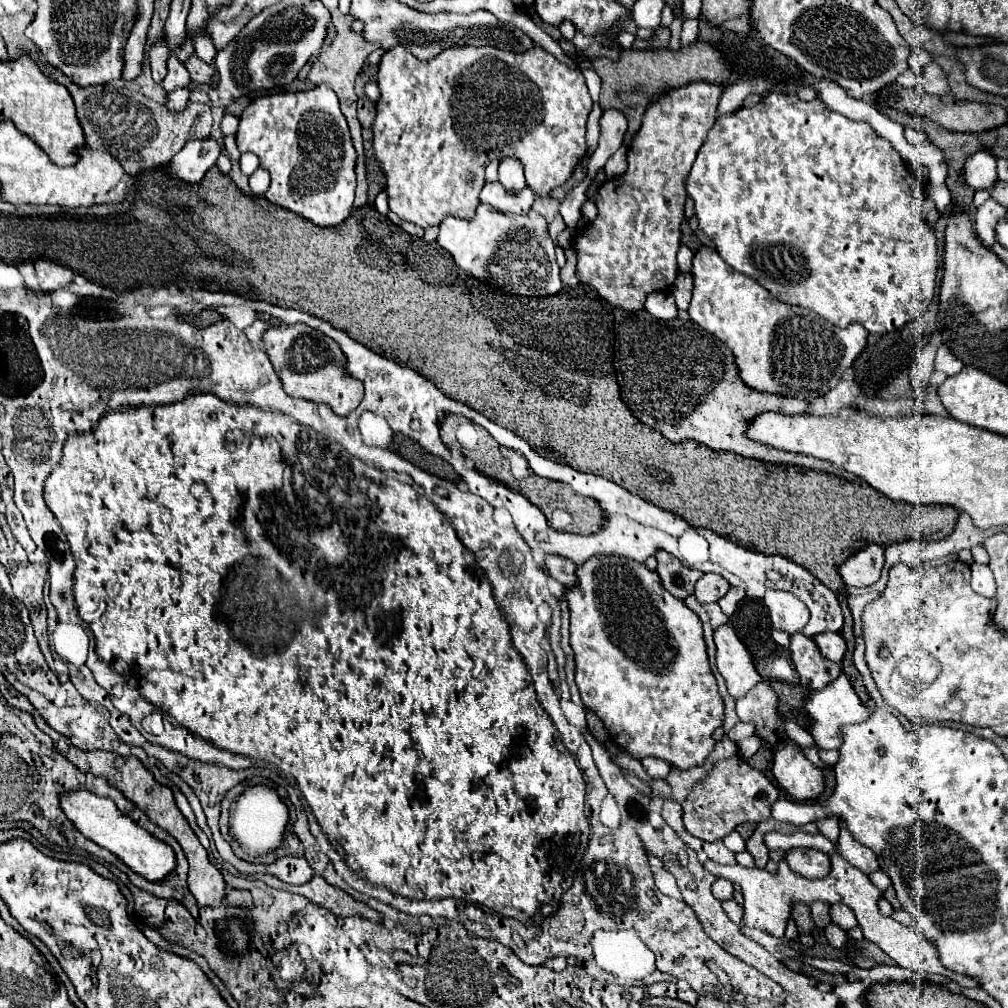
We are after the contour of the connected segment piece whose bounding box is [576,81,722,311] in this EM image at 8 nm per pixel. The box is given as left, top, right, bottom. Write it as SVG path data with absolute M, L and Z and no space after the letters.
M692 81L670 93L662 95L654 101L642 119L642 127L634 137L632 147L628 151L628 169L622 177L608 179L596 197L598 219L590 223L576 237L578 249L578 275L584 285L594 287L602 299L612 303L614 307L624 307L630 311L642 309L644 297L650 291L666 291L676 279L678 265L676 253L680 245L680 223L684 217L684 201L686 201L686 175L696 161L698 149L702 147L708 131L716 121L718 97L722 93L720 85L708 81Z

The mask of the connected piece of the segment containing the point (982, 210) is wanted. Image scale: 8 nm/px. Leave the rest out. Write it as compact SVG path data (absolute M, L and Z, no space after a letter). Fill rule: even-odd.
M988 199L982 207L978 207L974 215L974 225L984 245L992 247L992 243L996 241L996 225L1002 219L1002 215L1006 215L1006 209L1000 203L996 203L994 199Z

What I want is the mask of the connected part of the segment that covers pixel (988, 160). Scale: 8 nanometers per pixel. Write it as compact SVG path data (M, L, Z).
M982 149L968 159L964 165L966 183L974 189L990 189L998 181L996 177L996 157Z

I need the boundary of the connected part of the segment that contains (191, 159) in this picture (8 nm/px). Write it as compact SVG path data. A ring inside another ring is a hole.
M212 137L194 139L192 143L186 143L178 155L174 155L174 159L168 163L168 171L172 177L198 183L204 173L216 165L220 153L222 147Z

